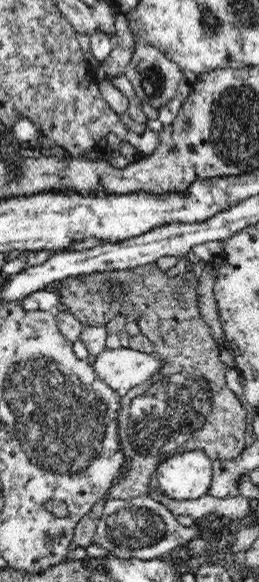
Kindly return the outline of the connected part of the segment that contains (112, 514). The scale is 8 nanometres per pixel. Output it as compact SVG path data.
M148 496L106 502L96 523L94 542L119 558L160 559L162 554L169 553L176 546L186 546L204 538L197 526L189 529L182 526L170 509Z

